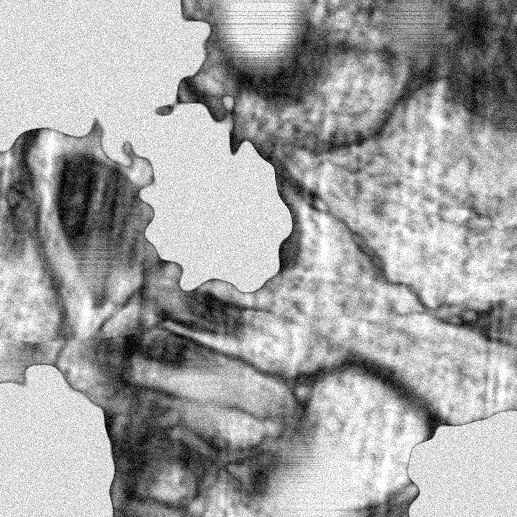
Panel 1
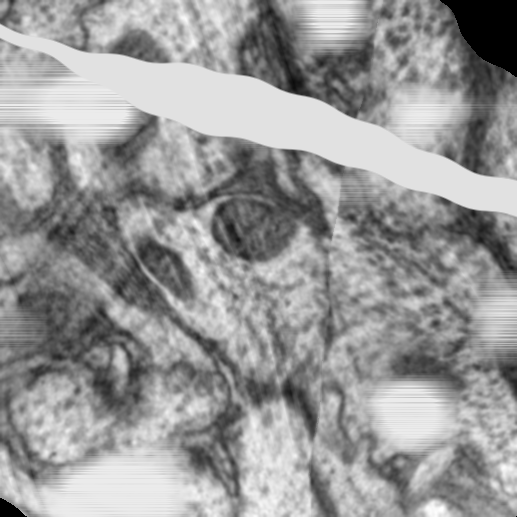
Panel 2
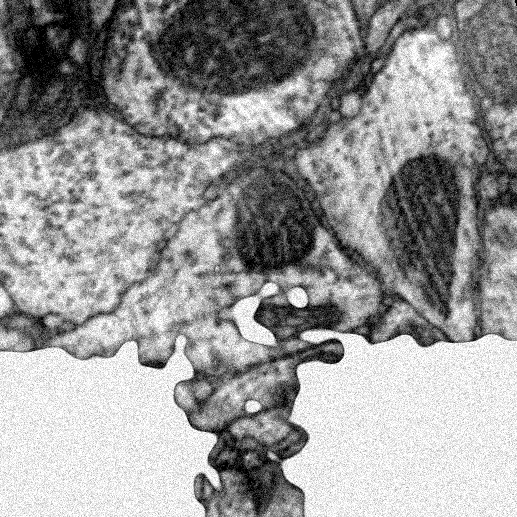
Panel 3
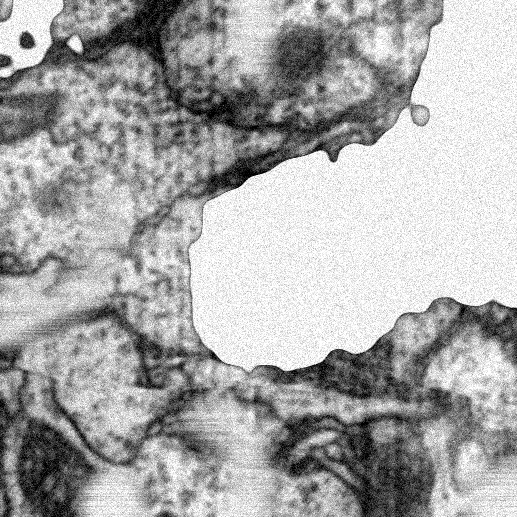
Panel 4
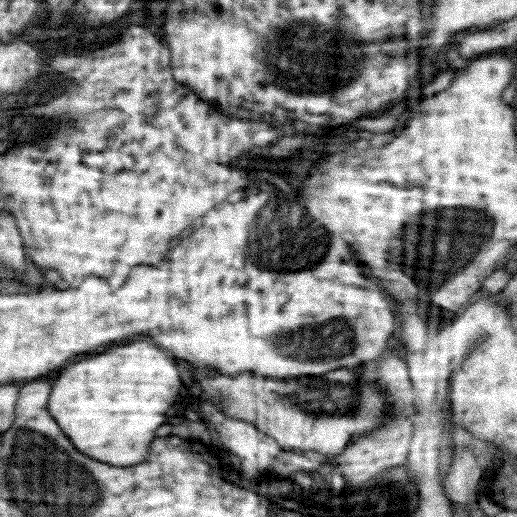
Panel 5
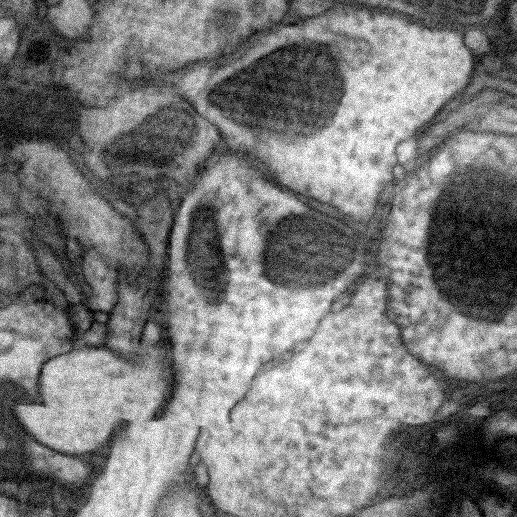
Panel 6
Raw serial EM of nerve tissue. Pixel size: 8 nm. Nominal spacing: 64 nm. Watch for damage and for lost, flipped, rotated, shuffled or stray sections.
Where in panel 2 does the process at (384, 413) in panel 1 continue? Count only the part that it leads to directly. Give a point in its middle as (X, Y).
(282, 491)

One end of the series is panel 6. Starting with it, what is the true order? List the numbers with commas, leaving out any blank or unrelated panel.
6, 3, 1, 5, 4, 2

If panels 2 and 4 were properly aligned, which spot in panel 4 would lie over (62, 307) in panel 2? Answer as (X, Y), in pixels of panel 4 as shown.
(399, 455)

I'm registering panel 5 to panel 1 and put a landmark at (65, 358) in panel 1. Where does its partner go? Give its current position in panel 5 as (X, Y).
(406, 420)

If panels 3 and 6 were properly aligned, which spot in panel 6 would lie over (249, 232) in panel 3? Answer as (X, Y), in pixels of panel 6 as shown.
(299, 275)

